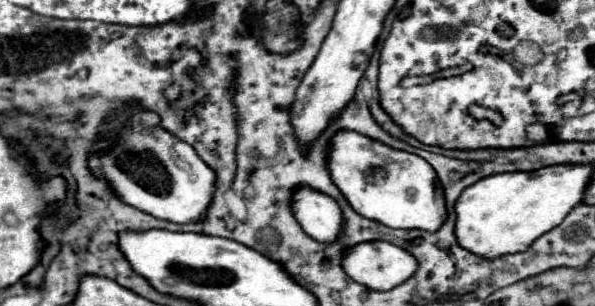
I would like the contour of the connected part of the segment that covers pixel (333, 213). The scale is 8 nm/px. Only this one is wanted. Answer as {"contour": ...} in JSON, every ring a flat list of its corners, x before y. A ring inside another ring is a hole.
{"contour":[[304,186,304,190,296,190,296,198,292,198,292,212,300,222,302,230,320,242,332,242,342,228,342,212,336,200,320,194,318,190,308,190,308,186]]}

